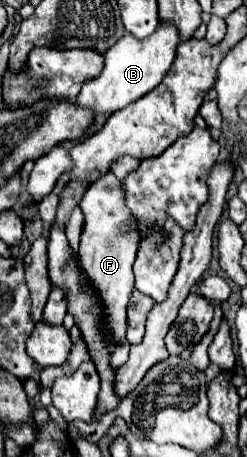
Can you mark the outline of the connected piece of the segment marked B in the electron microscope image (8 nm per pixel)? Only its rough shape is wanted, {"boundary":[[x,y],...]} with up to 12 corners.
{"boundary":[[176,28],[124,34],[76,104],[114,114],[152,92],[174,62]]}

